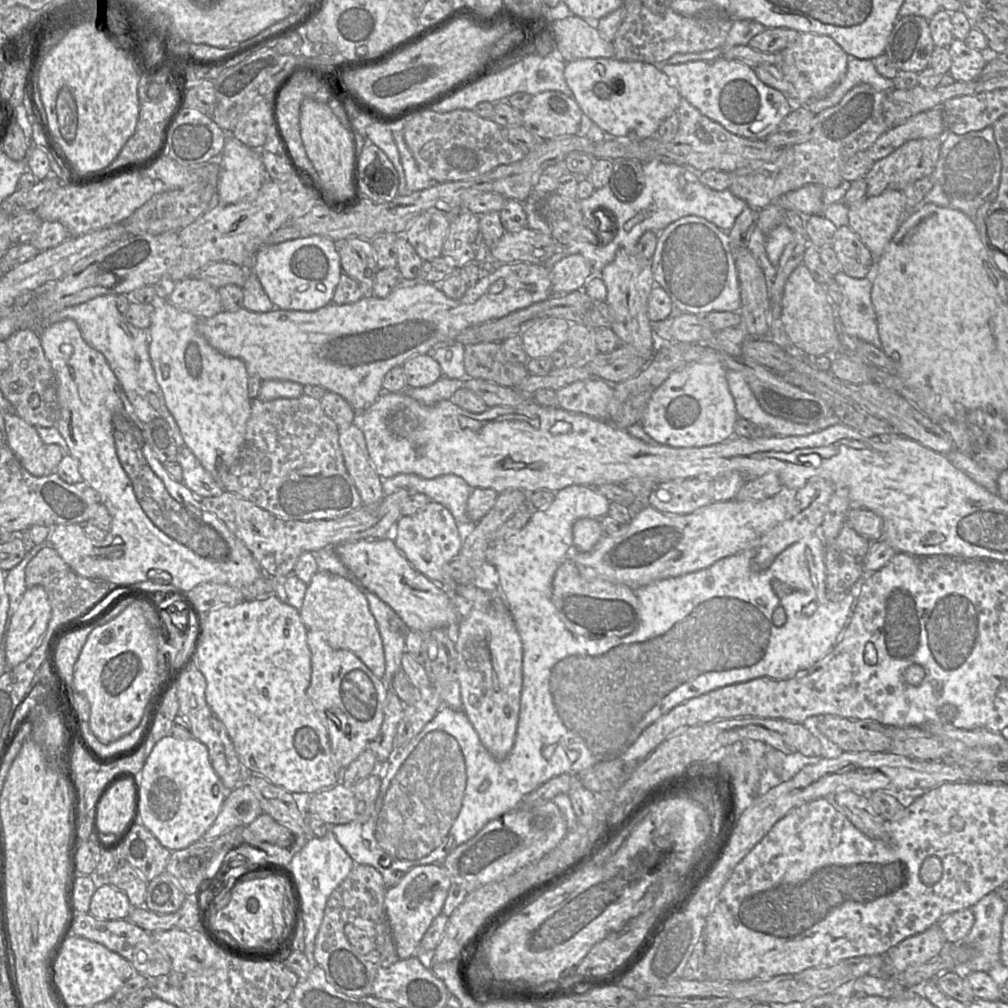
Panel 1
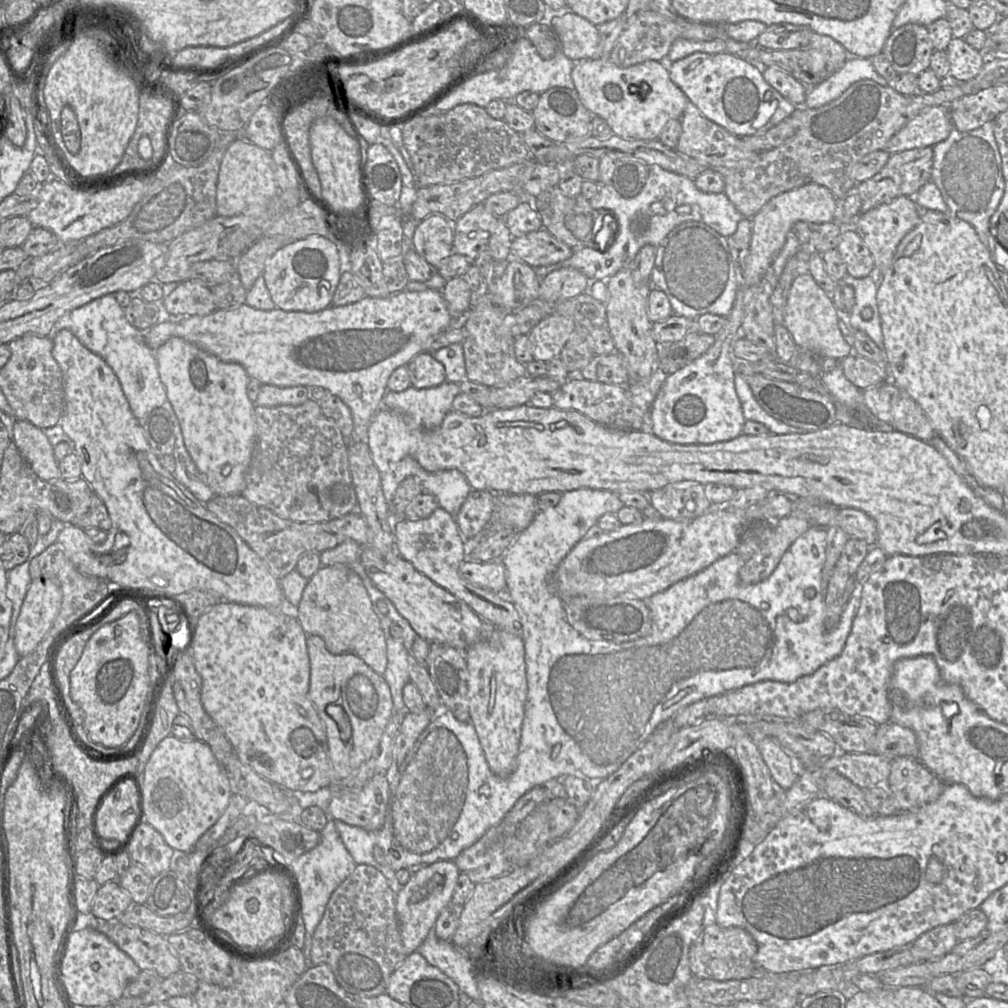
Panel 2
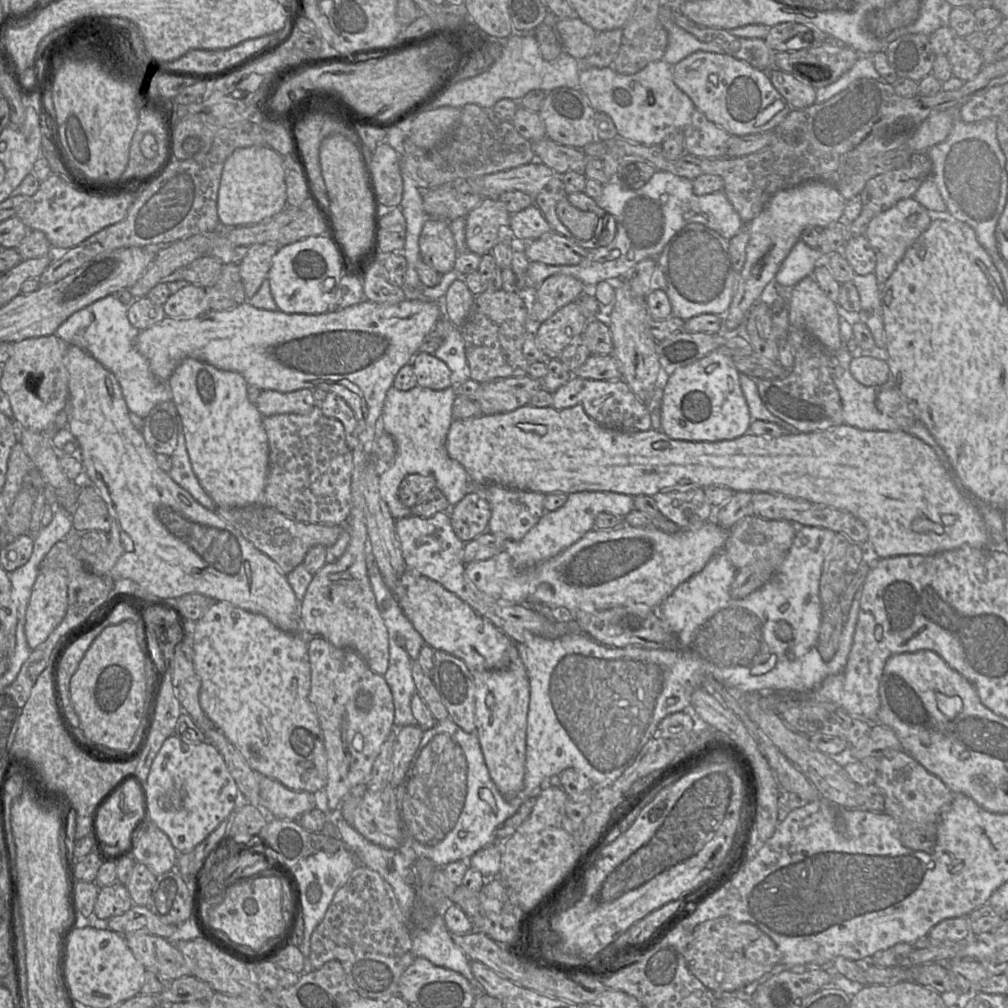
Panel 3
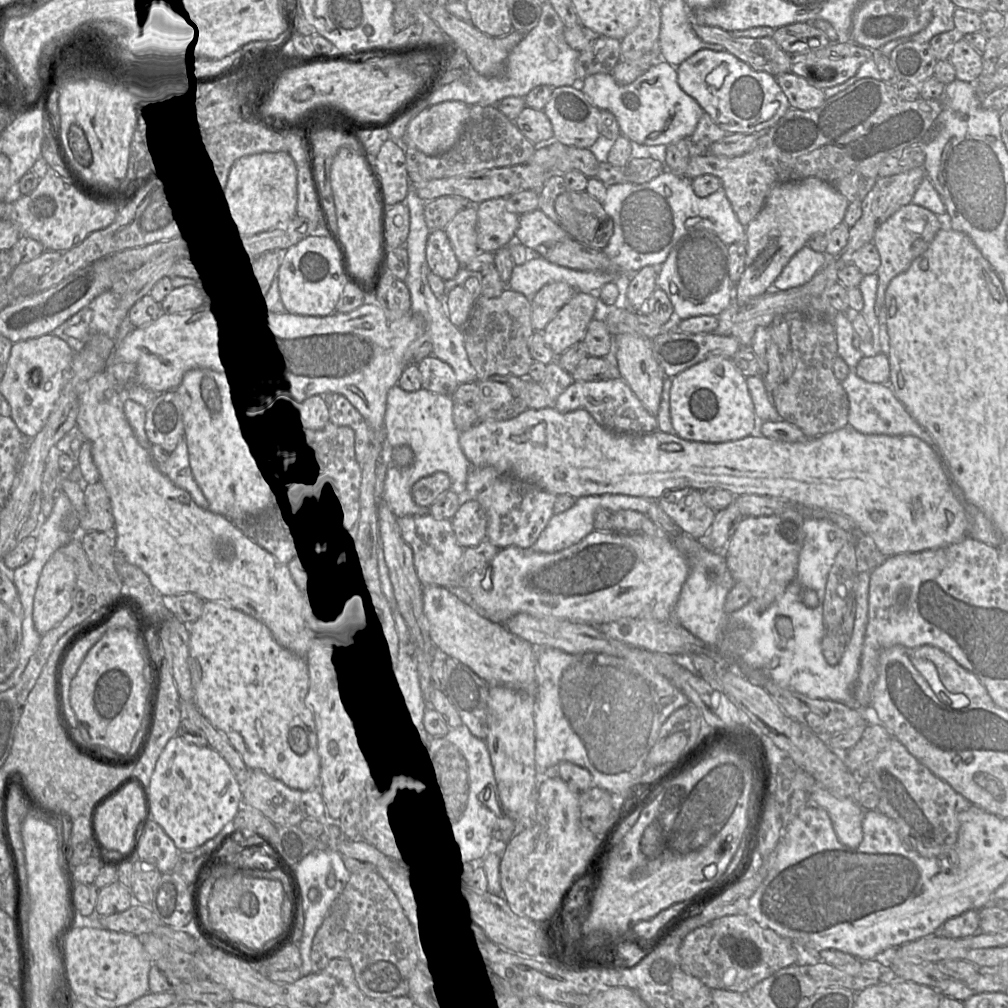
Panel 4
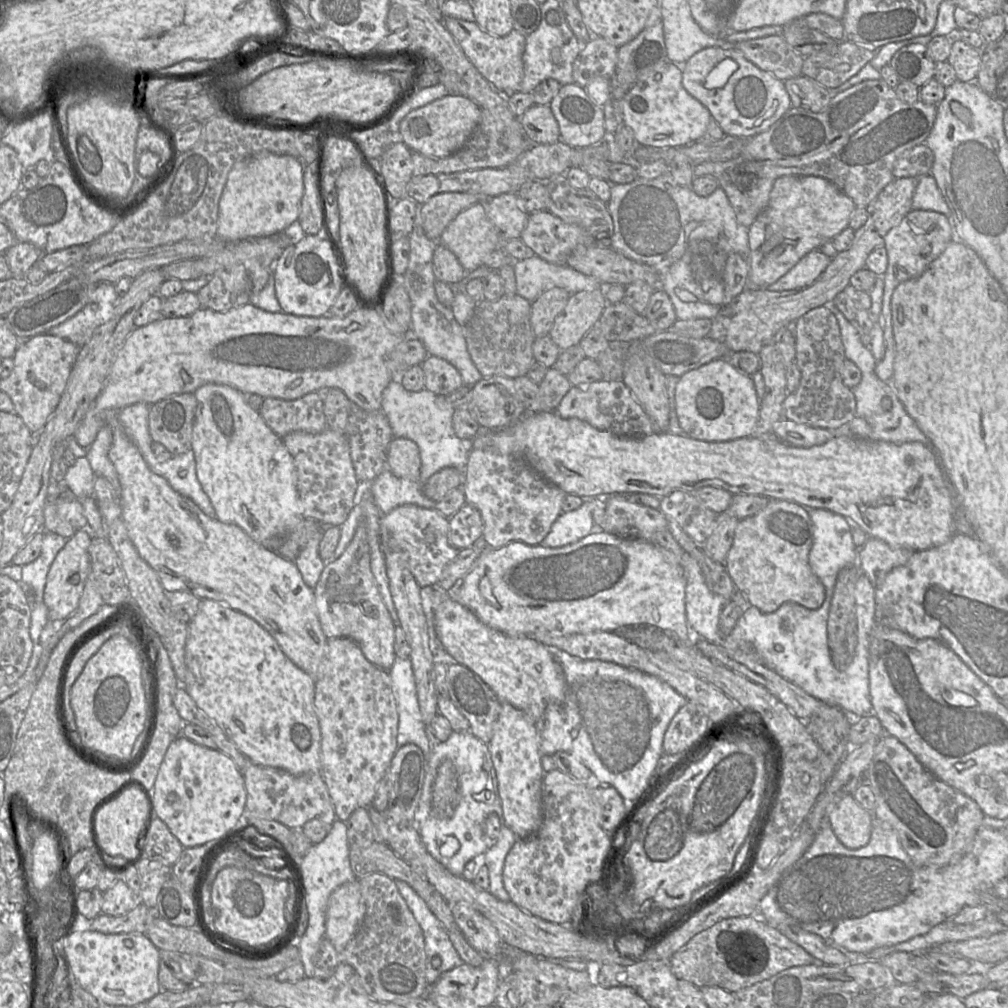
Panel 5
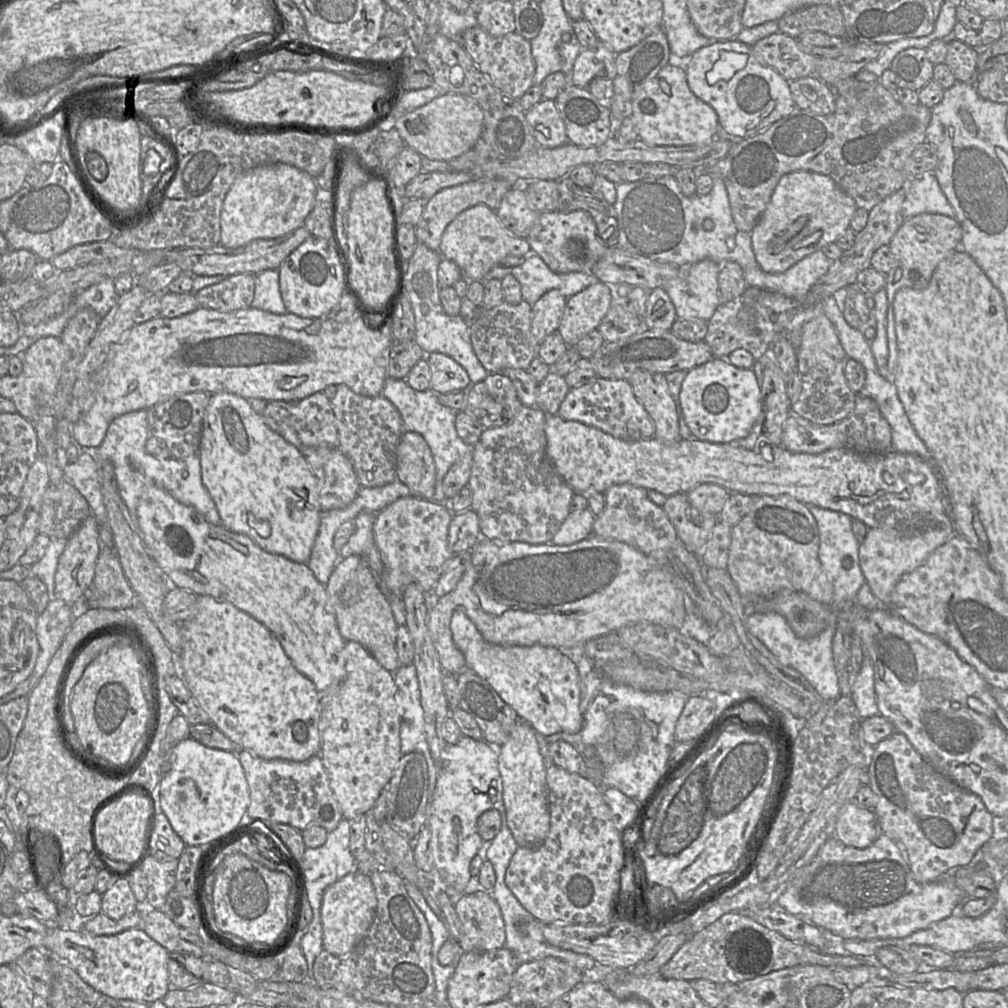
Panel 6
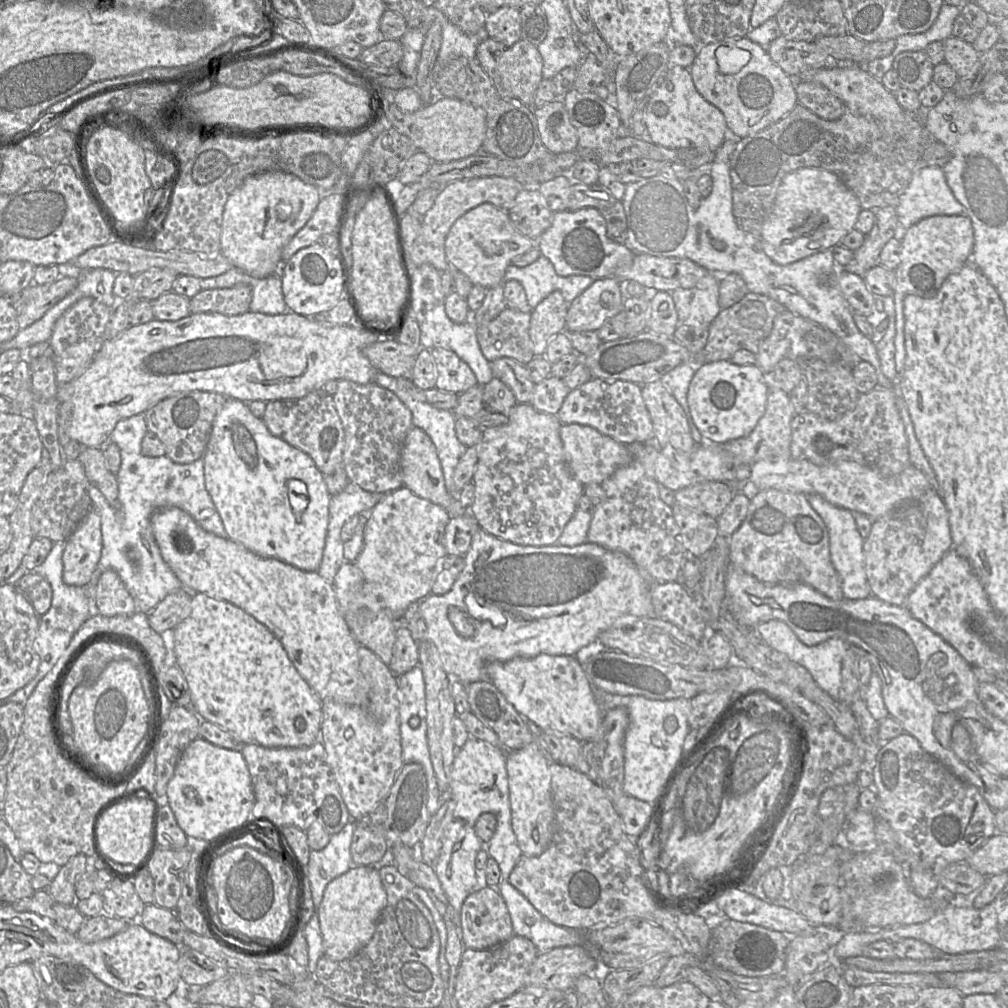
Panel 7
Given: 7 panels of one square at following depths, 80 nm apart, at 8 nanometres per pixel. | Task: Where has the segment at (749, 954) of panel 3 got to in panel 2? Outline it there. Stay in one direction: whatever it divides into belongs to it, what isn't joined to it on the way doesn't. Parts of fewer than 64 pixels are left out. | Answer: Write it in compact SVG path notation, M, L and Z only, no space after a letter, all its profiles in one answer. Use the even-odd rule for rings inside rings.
M716 922L704 926L689 951L689 966L693 977L727 981L744 979L758 973L755 963L757 944L752 935L740 927L723 927Z

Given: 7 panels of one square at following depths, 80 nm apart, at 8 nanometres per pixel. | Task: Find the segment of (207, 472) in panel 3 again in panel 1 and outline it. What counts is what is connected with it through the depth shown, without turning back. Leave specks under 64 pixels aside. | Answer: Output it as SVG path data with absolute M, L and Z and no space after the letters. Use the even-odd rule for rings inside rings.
M168 301L157 306L147 329L148 352L165 404L175 419L184 442L216 479L219 468L230 467L239 455L251 414L252 399L248 394L249 375L245 363L212 348L196 330L198 320L194 315L174 307Z

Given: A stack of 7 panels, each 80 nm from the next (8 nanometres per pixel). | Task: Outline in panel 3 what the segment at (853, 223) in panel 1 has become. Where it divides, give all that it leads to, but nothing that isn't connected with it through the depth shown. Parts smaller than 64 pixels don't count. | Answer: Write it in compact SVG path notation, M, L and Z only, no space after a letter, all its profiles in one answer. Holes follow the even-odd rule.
M912 197L898 201L894 206L876 215L869 222L865 237L876 254L877 263L874 273L877 277L880 291L905 256L906 251L930 226L933 220L928 211Z

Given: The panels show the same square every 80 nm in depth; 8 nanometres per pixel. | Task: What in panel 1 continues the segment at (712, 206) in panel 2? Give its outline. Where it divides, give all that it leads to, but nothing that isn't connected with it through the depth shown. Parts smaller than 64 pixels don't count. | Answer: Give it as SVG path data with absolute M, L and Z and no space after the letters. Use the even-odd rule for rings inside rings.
M651 160L643 163L644 186L639 196L632 202L618 200L611 188L606 185L595 189L593 194L584 200L580 200L580 208L585 221L585 226L599 237L596 212L605 212L614 219L614 236L603 244L591 244L587 241L572 241L563 247L559 247L553 256L542 265L551 270L555 263L562 258L572 255L582 255L592 266L595 273L601 273L603 268L611 263L618 250L633 249L640 237L646 231L660 233L672 222L689 215L700 216L716 225L725 232L729 232L736 218L748 206L747 203L736 197L728 189L715 191L705 186L699 180L699 174L679 163L667 164L659 160Z

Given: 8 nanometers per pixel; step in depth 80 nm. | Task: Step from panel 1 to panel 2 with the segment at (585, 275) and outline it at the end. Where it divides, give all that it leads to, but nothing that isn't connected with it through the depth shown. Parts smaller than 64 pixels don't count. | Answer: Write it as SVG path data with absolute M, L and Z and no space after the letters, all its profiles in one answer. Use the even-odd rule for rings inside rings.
M560 268L541 279L539 298L548 303L560 303L578 296L589 288L589 279L574 268Z

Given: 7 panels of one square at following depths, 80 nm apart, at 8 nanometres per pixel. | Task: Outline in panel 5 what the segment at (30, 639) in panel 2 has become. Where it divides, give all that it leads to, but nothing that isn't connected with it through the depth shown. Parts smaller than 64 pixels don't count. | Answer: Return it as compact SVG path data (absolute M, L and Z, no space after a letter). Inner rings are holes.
M86 529L78 530L58 552L47 574L43 602L47 606L49 619L53 622L68 618L78 606L85 581L90 572L89 545L92 534Z

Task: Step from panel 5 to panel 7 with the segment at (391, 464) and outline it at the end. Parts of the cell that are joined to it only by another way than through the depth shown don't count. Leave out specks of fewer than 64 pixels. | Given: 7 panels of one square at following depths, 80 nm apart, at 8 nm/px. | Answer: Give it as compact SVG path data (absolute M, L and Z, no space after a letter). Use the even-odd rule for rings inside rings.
M413 427L408 432L400 453L400 466L403 486L416 496L441 506L450 517L461 516L469 512L469 509L462 506L457 494L451 494L447 490L435 445L422 429Z

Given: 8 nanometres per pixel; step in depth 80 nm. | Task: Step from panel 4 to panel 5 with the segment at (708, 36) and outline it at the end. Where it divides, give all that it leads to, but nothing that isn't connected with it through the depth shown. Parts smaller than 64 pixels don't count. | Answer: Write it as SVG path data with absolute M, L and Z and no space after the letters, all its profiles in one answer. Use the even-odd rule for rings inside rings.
M781 33L743 40L734 46L747 60L780 80L784 81L802 75L805 57L796 52Z

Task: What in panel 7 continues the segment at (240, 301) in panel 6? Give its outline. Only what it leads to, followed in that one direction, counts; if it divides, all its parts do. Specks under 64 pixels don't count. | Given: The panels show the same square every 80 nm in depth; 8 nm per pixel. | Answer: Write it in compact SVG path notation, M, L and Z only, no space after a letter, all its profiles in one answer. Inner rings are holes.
M247 285L232 288L201 290L190 299L191 314L219 313L237 316L250 311L252 289Z

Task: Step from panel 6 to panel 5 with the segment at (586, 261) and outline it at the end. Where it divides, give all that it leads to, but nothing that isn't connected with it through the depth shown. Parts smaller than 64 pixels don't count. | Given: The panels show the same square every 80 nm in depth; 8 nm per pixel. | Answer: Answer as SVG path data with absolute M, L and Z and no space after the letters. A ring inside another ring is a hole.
M537 211L529 214L520 239L535 255L558 266L566 265L569 255L579 244L595 246L593 239L584 230L576 225L564 222L549 211Z

